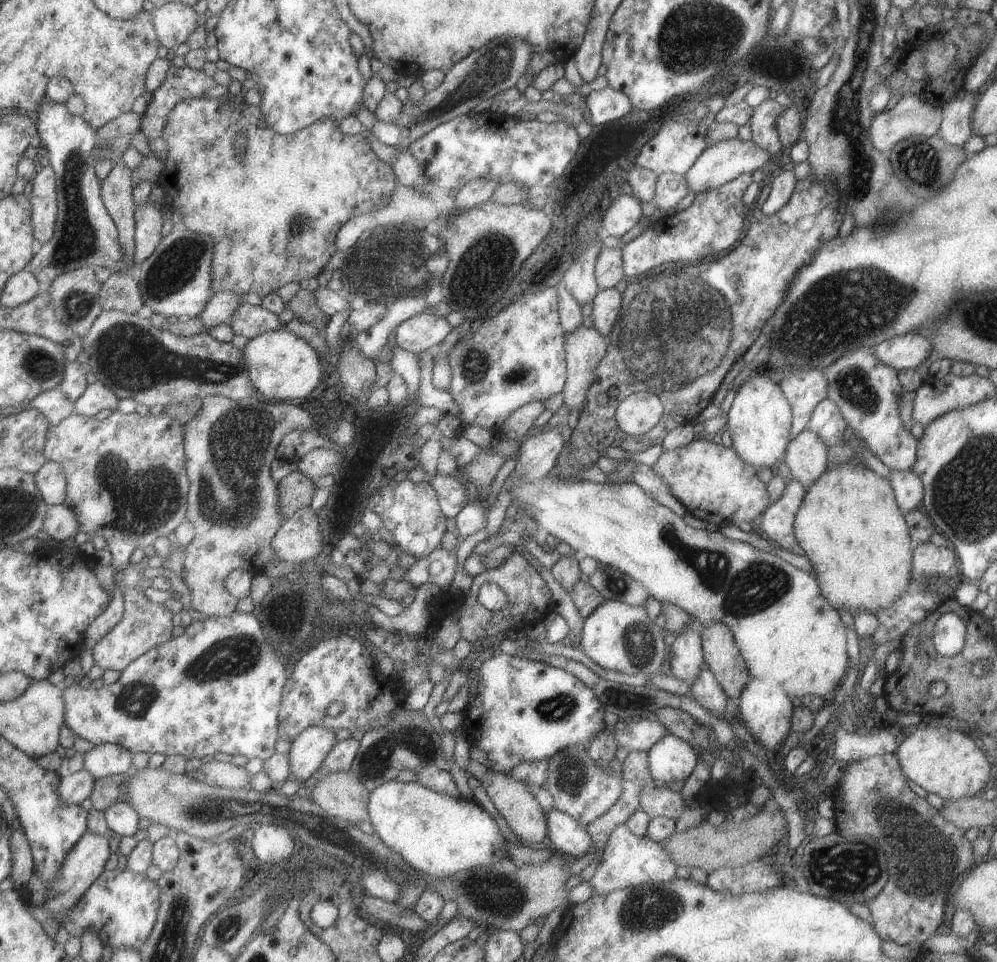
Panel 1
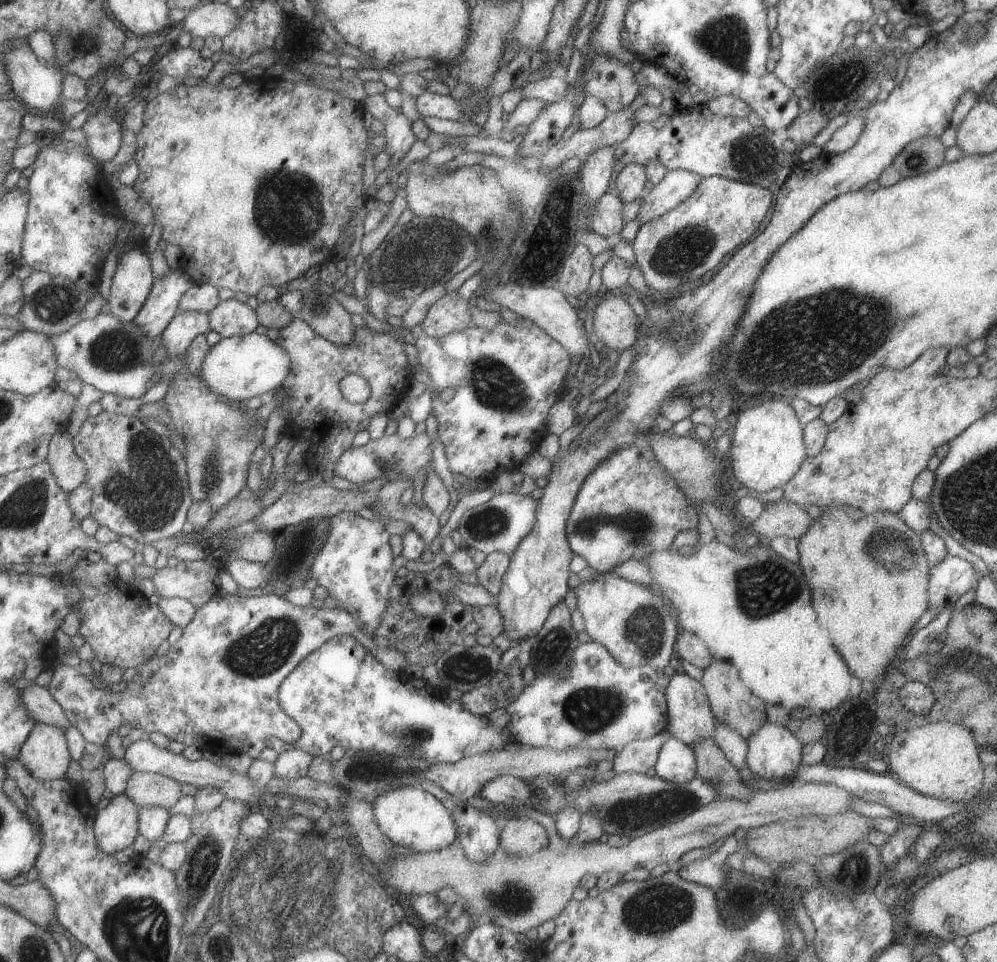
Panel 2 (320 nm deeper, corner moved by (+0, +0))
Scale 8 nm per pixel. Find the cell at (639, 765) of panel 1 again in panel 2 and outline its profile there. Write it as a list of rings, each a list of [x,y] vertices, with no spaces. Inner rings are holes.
[[[665,728],[652,737],[628,742],[616,751],[612,758],[614,774],[644,773],[650,766],[654,766],[661,745],[671,736]]]

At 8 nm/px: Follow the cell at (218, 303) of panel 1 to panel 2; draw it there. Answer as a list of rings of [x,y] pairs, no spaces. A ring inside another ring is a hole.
[[[197,311],[179,312],[162,334],[167,359],[179,358],[190,349],[191,341],[198,334],[207,333],[210,322],[208,314]]]

